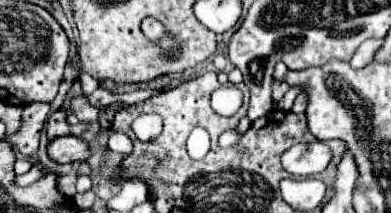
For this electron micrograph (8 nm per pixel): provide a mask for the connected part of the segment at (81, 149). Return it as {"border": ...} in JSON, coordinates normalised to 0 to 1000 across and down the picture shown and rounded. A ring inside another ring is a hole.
{"border":[[[184,634],[138,643],[123,662],[123,737],[143,765],[189,765],[189,756],[220,756],[225,737],[225,681]]]}

